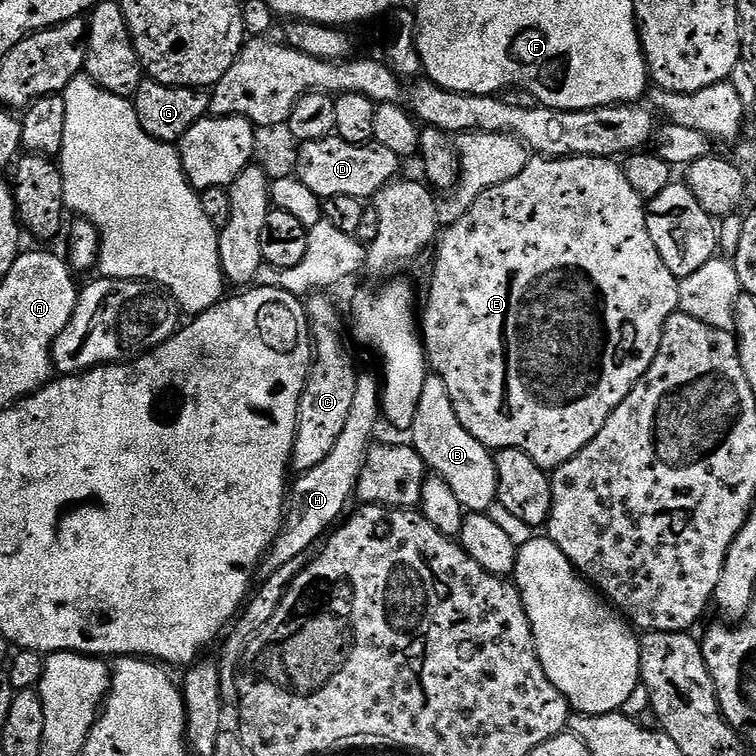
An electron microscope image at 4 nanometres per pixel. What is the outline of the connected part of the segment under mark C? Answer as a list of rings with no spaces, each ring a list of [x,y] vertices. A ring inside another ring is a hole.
[[[314,292],[305,301],[309,332],[313,340],[313,361],[302,398],[299,399],[295,446],[292,448],[291,467],[300,474],[309,472],[324,462],[331,450],[334,450],[338,435],[342,434],[342,429],[346,426],[360,375],[342,340],[342,318],[327,296],[329,295],[324,292]]]

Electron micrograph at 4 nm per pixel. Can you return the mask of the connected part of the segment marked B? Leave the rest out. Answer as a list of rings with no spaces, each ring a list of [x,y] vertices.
[[[429,374],[424,379],[422,398],[418,398],[418,410],[414,414],[410,435],[412,447],[435,475],[446,478],[465,513],[488,512],[491,504],[497,503],[498,474],[493,453],[485,444],[478,442],[478,438],[474,438],[474,434],[470,434],[462,422],[458,422],[446,382],[442,382],[438,375]]]

